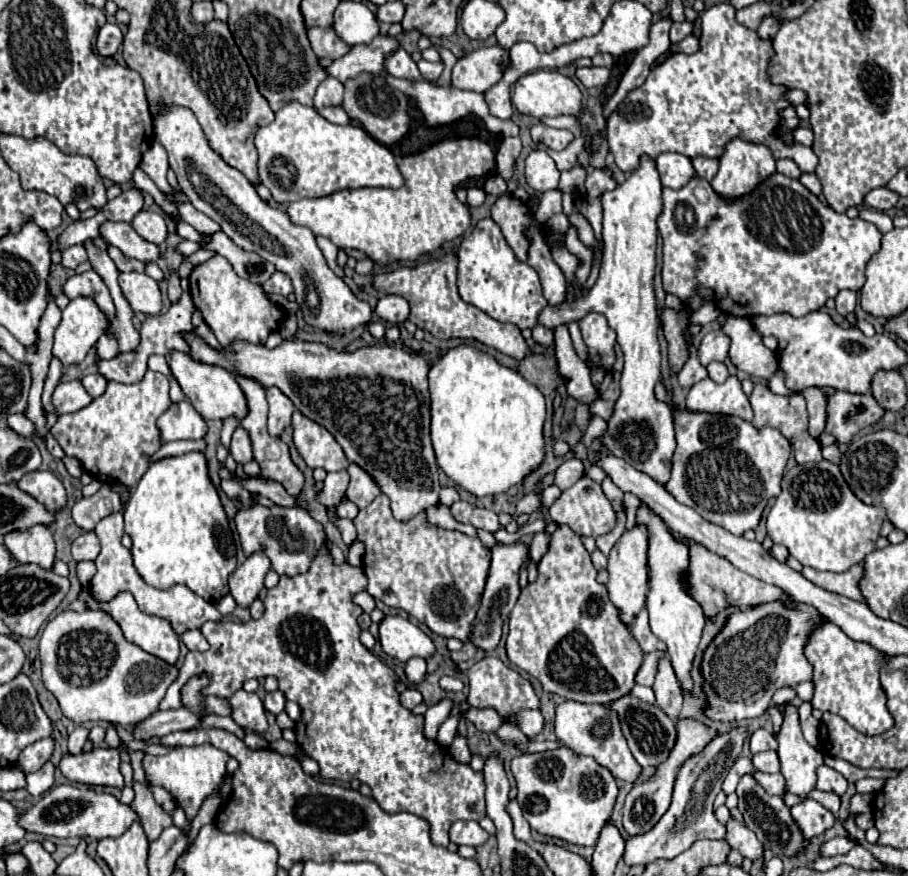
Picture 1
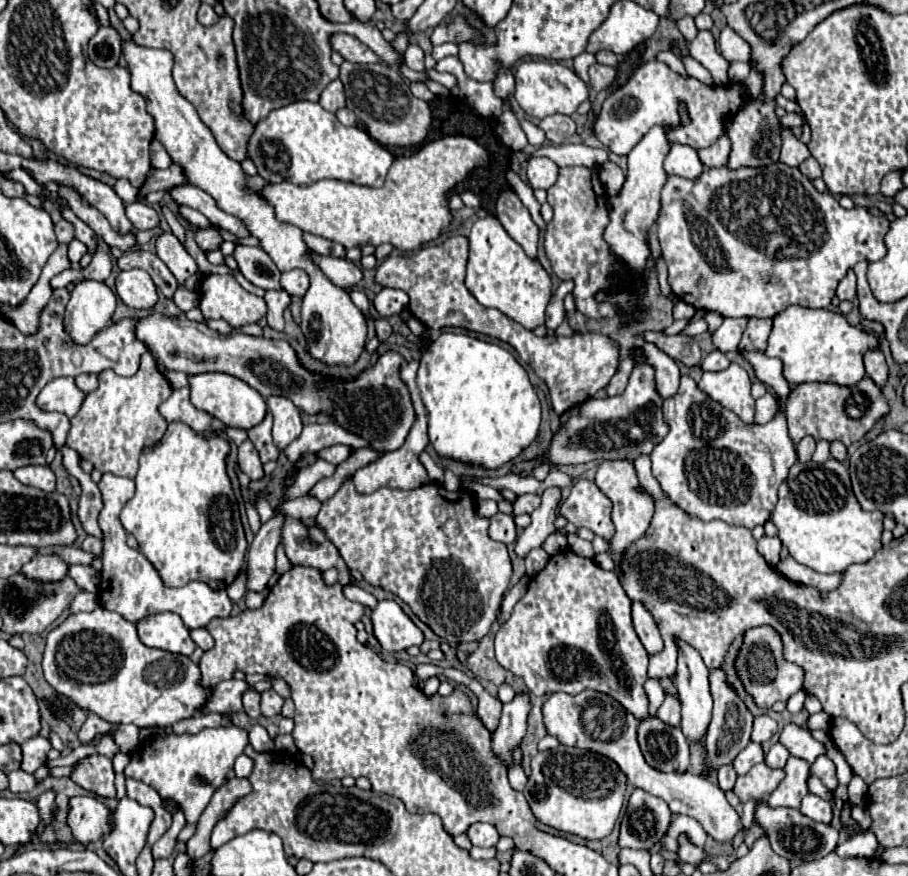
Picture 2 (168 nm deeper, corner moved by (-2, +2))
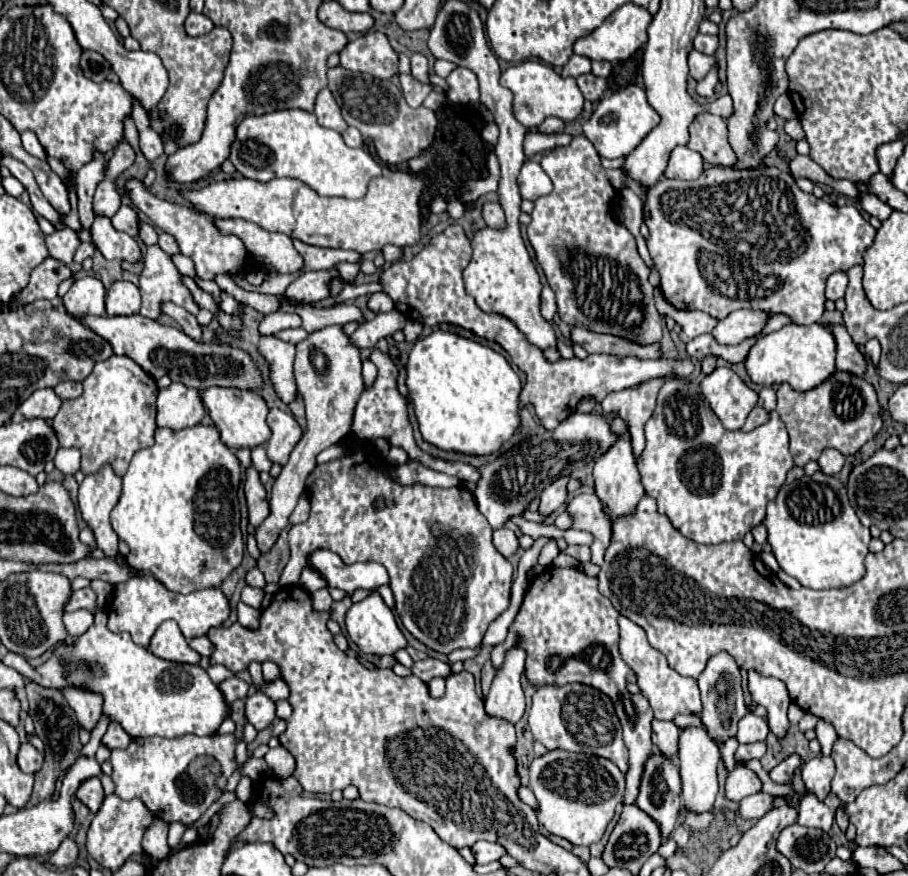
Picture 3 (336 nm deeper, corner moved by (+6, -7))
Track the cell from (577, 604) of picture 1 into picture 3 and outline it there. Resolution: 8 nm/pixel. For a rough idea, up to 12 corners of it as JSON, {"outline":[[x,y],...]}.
{"outline":[[546,567],[506,641],[532,687],[608,695],[630,749],[624,803],[652,751],[646,697],[630,695],[618,617],[596,577]]}

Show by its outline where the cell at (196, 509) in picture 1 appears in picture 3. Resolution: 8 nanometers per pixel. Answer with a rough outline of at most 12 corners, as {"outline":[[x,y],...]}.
{"outline":[[156,429],[112,509],[128,565],[186,595],[242,563],[240,463]]}

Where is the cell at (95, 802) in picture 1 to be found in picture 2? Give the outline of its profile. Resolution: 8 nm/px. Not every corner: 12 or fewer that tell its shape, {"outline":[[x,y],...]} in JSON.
{"outline":[[92,796],[70,800],[68,826],[76,844],[112,830],[112,812]]}

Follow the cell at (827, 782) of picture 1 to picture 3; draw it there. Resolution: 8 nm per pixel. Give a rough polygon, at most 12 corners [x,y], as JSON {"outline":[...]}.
{"outline":[[814,757],[804,763],[802,779],[820,801],[830,793],[834,761]]}

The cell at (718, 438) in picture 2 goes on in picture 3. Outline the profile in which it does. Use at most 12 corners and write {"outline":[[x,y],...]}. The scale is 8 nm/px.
{"outline":[[668,379],[638,459],[696,543],[744,539],[794,461],[776,411],[728,431]]}

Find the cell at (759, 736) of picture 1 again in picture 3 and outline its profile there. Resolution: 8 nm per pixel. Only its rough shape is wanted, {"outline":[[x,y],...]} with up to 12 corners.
{"outline":[[748,713],[738,725],[738,743],[764,741],[768,725]]}

